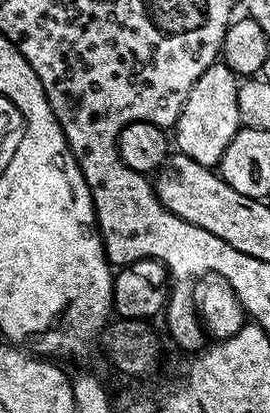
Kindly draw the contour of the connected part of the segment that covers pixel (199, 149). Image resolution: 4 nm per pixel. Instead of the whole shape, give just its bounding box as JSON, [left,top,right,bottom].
[172,61,242,169]

